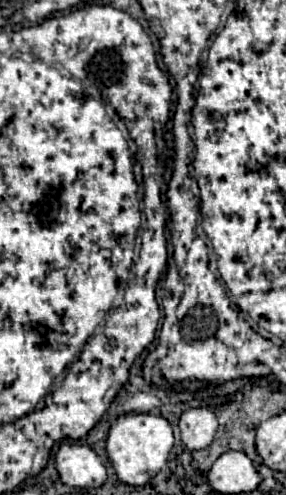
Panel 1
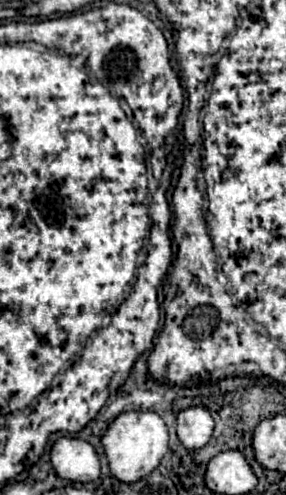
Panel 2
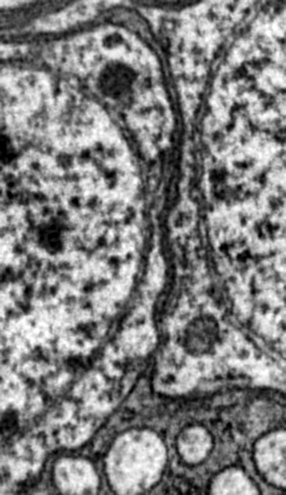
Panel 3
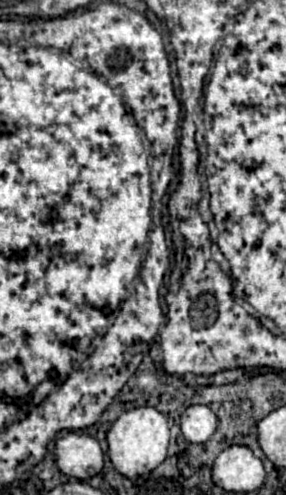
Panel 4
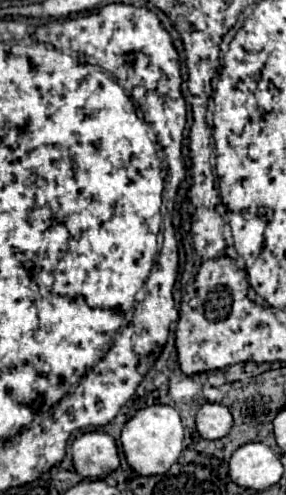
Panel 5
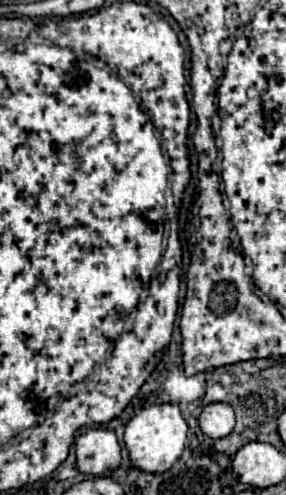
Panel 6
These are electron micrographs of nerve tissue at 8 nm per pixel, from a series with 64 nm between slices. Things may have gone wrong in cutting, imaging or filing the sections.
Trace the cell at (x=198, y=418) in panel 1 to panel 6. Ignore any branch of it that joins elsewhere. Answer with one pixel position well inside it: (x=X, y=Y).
(x=217, y=421)

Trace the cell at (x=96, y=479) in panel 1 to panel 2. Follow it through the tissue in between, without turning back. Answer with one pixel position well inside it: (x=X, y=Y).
(x=74, y=459)

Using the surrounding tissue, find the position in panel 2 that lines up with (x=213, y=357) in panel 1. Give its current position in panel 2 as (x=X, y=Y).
(x=209, y=359)

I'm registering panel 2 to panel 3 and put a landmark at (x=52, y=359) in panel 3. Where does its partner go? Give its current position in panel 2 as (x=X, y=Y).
(x=58, y=338)

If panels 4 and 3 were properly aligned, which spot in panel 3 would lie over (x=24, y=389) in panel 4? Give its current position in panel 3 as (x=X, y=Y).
(x=25, y=407)

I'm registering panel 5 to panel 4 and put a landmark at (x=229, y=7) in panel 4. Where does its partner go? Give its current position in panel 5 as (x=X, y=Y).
(x=232, y=6)

